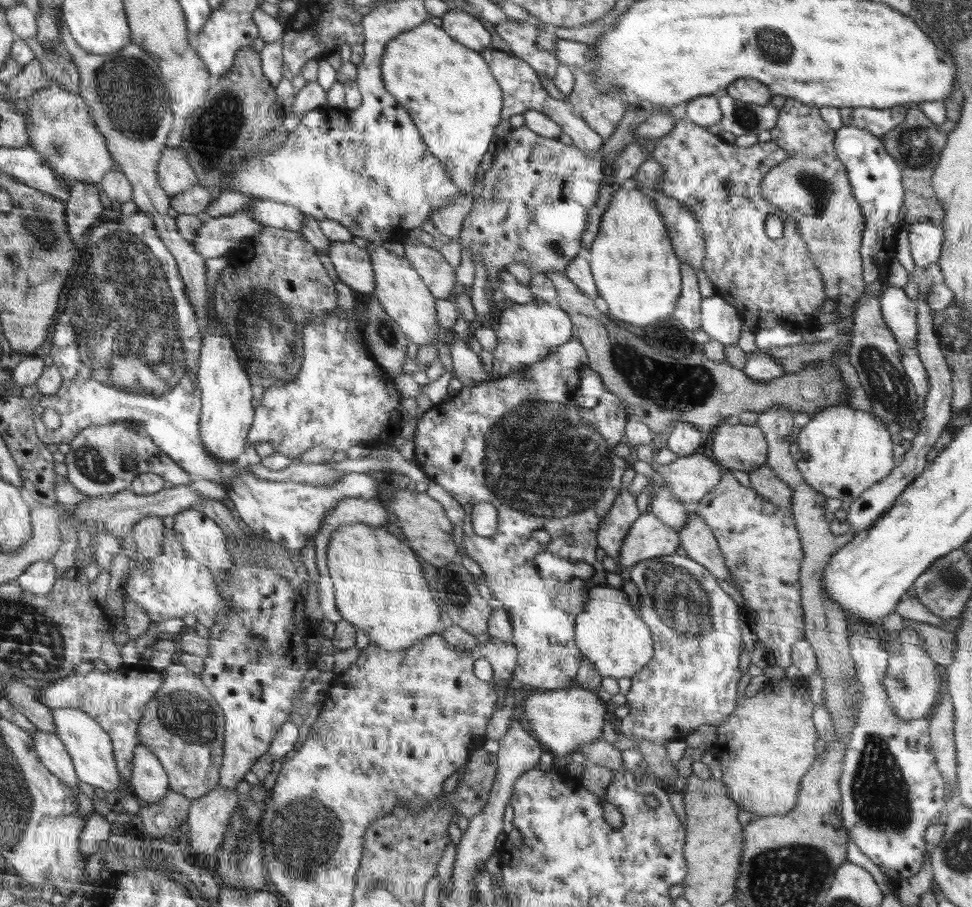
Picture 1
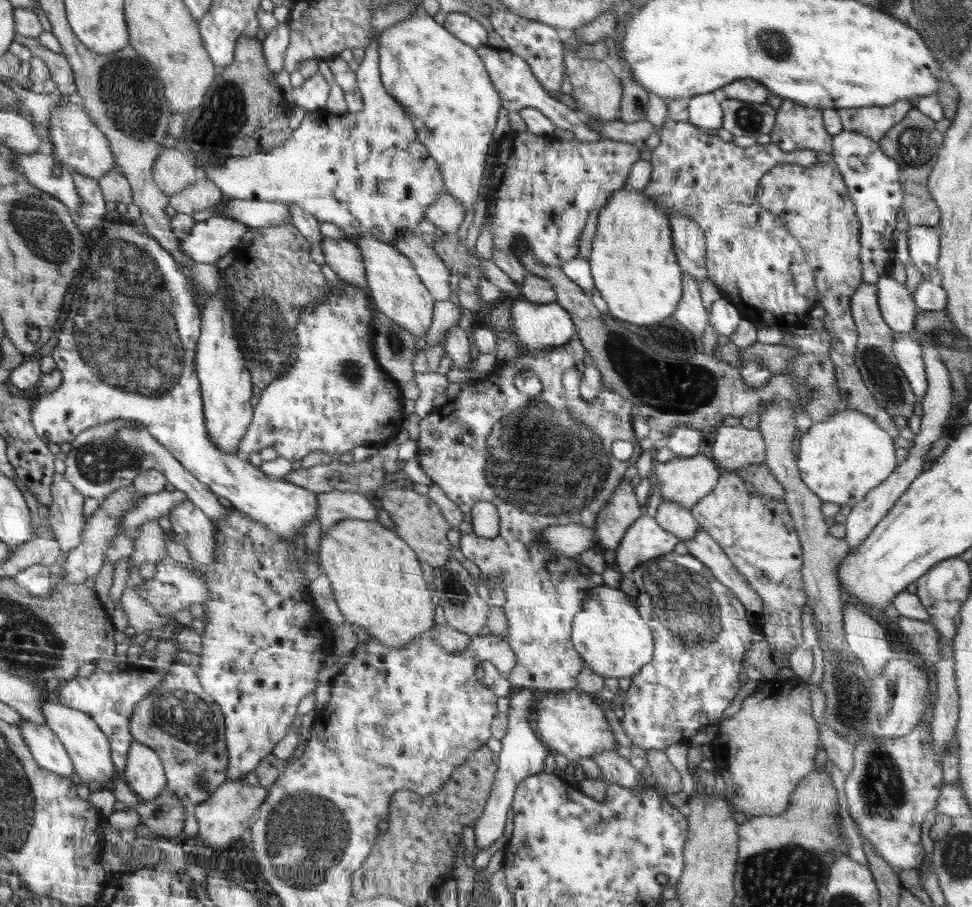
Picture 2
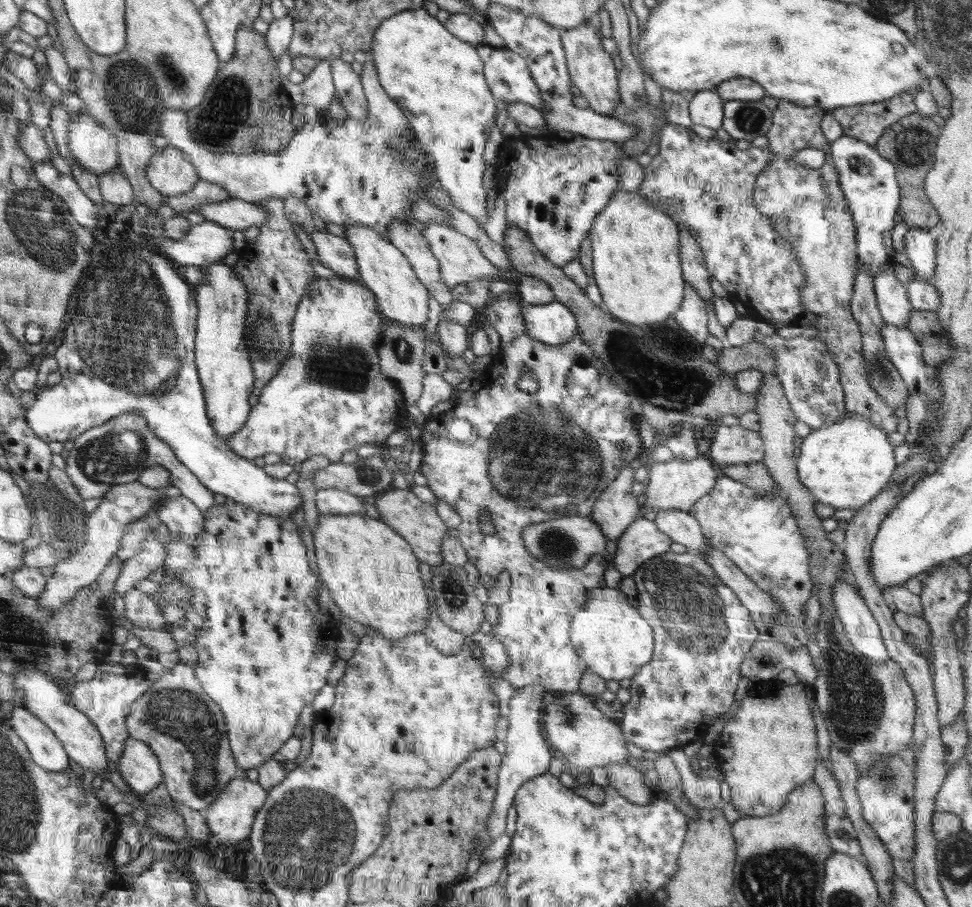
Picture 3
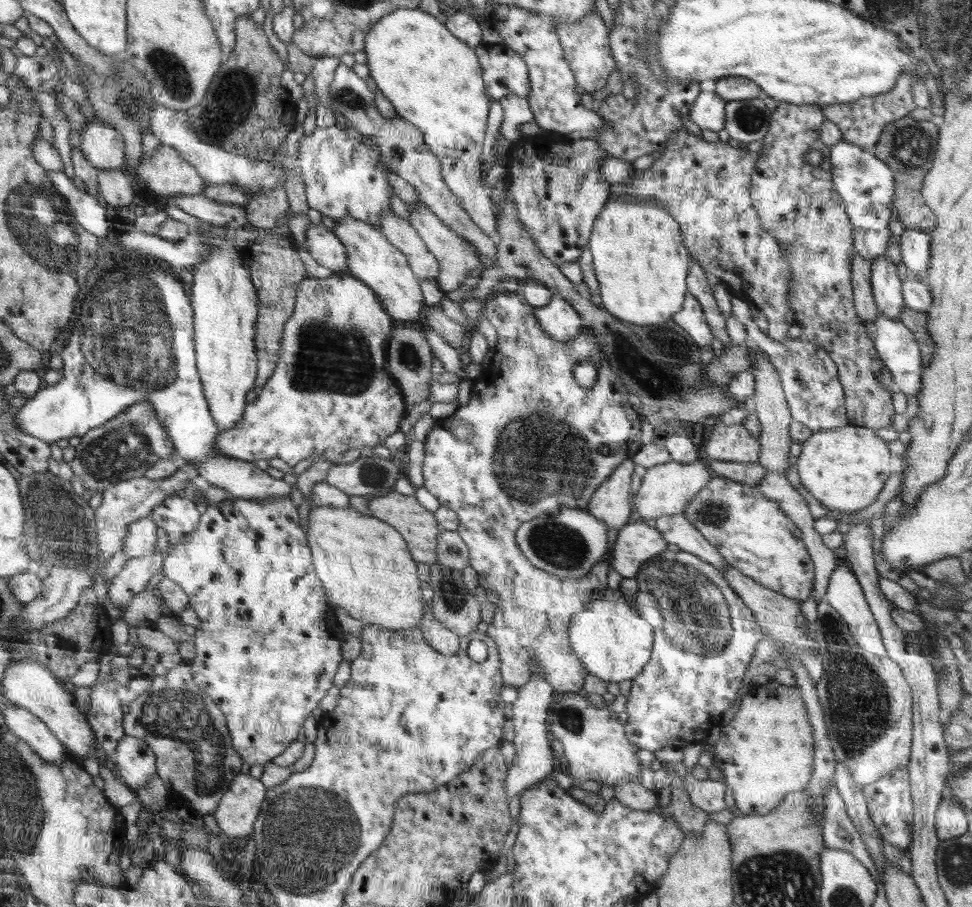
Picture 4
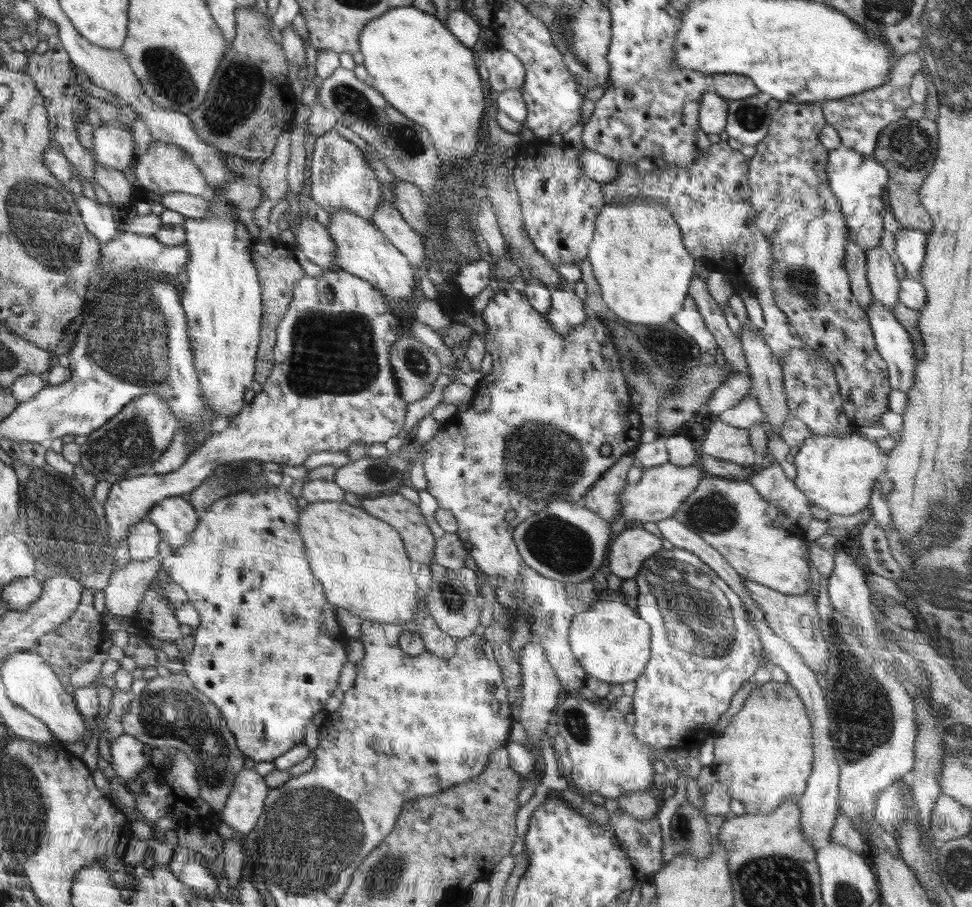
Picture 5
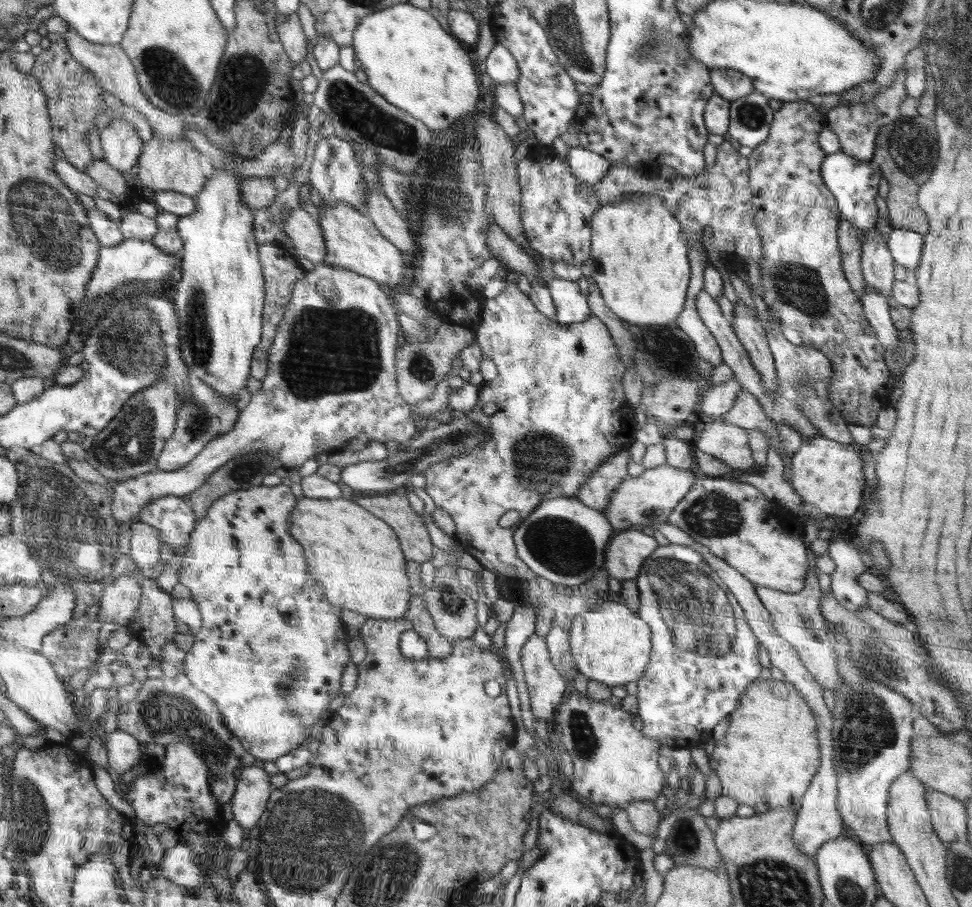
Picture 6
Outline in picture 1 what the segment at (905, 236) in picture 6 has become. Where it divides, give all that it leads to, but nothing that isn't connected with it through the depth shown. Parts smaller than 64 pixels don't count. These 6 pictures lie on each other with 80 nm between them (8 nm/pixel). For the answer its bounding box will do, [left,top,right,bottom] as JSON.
[908,222,944,269]

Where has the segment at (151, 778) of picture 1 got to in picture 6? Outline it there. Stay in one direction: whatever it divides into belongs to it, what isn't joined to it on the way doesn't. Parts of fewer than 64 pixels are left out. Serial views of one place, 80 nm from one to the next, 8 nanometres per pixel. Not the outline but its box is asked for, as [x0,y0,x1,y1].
[105,729,142,775]

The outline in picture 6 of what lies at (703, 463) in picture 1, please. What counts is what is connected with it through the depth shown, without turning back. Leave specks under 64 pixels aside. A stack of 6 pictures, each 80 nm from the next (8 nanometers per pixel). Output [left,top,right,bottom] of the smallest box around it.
[604,464,699,534]

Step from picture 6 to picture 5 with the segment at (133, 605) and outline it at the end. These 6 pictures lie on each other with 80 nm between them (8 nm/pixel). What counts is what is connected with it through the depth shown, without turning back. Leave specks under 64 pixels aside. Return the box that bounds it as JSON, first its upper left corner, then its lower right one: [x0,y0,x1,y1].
[104,557,162,618]

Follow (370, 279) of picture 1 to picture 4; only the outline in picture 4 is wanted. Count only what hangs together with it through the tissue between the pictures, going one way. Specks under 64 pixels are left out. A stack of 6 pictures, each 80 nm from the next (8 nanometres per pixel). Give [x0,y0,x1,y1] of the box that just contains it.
[304,223,347,272]

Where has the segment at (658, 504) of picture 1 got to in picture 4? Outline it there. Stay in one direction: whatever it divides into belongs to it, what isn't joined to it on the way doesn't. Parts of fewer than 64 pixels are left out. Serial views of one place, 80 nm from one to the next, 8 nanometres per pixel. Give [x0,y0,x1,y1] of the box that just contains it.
[656,513,726,573]

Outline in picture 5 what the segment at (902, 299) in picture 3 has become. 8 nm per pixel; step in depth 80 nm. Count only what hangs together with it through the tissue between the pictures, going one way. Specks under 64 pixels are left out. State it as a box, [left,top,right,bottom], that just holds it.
[866,245,899,310]

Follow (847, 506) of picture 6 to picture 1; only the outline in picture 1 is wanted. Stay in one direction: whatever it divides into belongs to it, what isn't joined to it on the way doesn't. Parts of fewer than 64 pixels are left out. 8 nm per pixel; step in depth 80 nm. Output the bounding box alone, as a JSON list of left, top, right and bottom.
[796,404,895,500]

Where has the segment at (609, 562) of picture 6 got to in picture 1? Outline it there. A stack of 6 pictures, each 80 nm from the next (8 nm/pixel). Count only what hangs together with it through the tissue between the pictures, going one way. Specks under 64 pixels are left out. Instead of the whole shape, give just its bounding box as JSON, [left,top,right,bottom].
[618,512,679,574]

